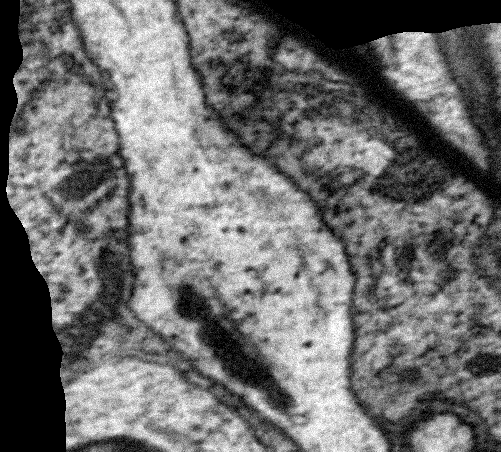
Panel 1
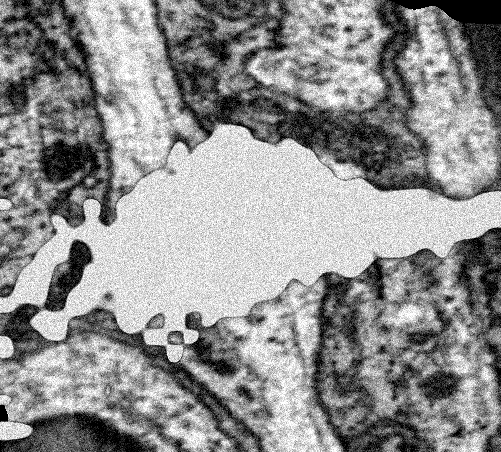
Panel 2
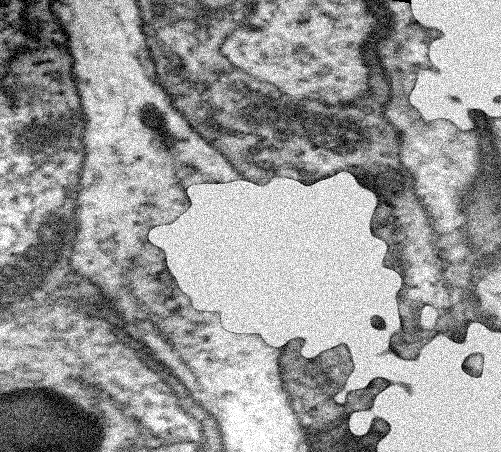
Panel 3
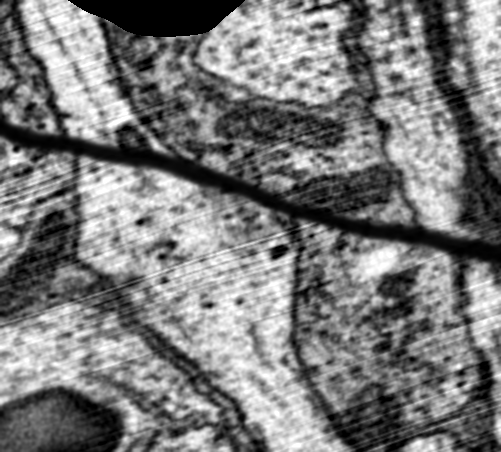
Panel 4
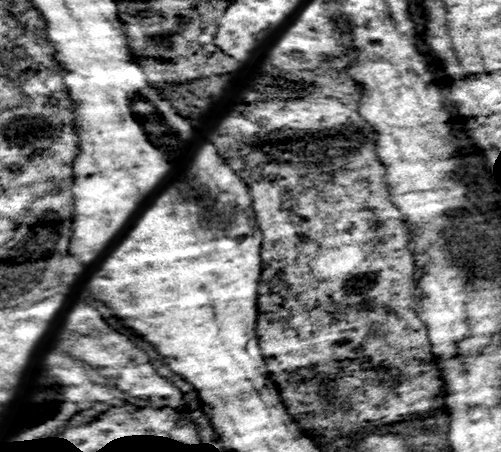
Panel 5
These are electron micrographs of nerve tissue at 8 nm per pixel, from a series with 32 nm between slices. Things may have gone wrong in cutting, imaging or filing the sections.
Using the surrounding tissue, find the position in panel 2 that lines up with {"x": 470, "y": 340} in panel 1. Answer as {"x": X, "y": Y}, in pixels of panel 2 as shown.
{"x": 430, "y": 357}

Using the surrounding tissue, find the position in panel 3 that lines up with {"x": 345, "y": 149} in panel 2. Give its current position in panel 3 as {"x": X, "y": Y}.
{"x": 318, "y": 135}

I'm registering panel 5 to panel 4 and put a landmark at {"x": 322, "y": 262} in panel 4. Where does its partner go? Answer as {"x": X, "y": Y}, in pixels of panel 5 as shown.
{"x": 284, "y": 252}

